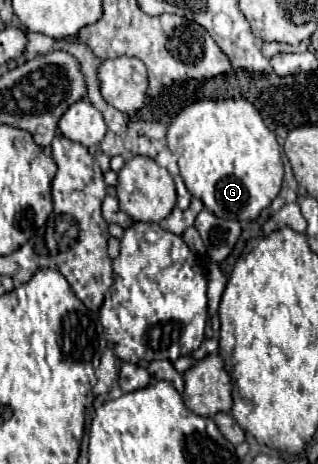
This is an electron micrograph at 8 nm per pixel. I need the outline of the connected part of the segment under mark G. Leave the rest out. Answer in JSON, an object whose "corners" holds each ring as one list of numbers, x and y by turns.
{"corners":[[246,98,236,100,200,100,188,104,168,128,168,148,178,156,180,176,192,196,200,198,204,206,216,216,228,220,256,220,258,214,278,196,284,176,284,162,276,136,264,124,260,112]]}

